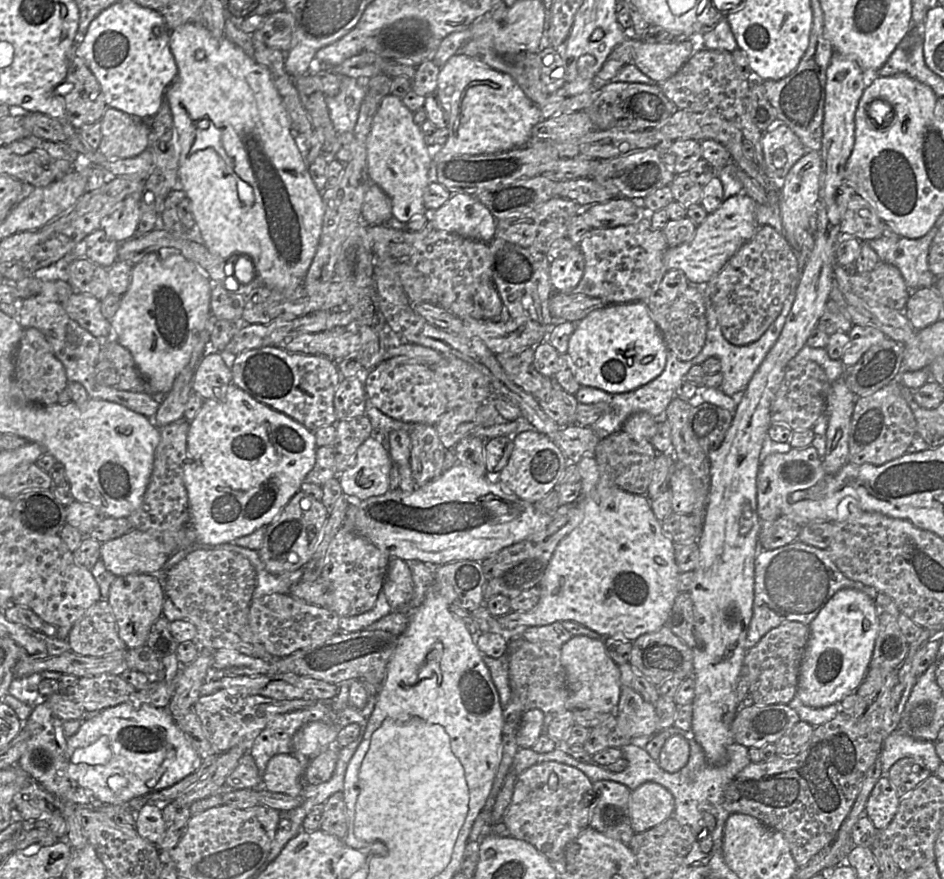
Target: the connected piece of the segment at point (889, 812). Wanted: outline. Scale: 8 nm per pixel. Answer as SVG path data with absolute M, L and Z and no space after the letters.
M886 774L881 776L867 800L865 815L878 830L885 829L898 811L900 798Z

